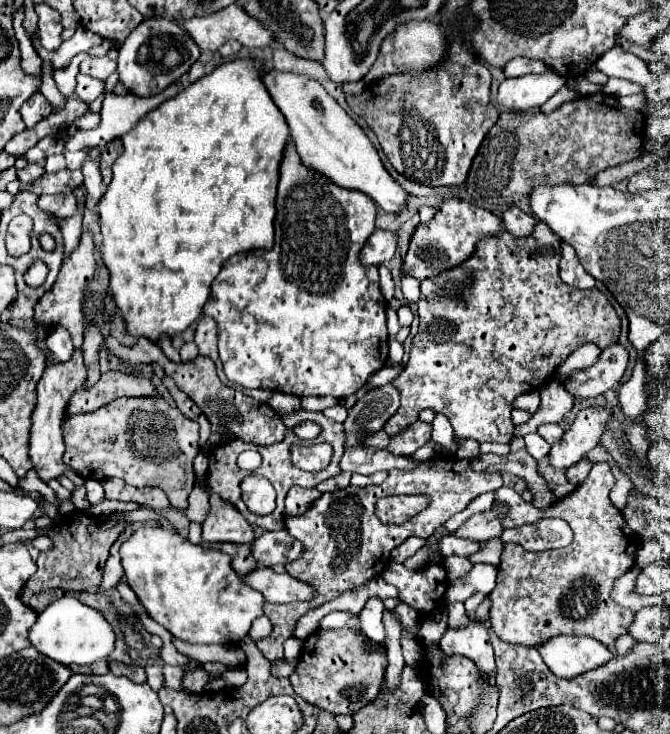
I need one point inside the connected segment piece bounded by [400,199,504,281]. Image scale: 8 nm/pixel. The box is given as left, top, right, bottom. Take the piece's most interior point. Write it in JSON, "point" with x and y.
{"point":[450,237]}

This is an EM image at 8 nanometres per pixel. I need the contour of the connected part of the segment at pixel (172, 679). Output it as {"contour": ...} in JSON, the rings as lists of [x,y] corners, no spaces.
{"contour":[[[164,667],[164,677],[166,677],[166,687],[172,687],[176,691],[180,691],[182,687],[182,673],[186,669],[182,667]]]}

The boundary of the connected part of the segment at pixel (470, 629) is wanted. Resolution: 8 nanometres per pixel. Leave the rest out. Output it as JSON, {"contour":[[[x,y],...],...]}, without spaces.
{"contour":[[[472,619],[466,629],[448,629],[440,639],[440,649],[446,657],[462,655],[472,659],[482,679],[490,679],[494,675],[494,653],[488,643],[486,623]]]}

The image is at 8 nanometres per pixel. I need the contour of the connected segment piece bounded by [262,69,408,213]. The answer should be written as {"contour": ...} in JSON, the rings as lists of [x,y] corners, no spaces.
{"contour":[[[272,69],[262,75],[262,83],[266,85],[272,101],[282,111],[290,127],[290,137],[302,157],[302,163],[330,177],[340,187],[370,195],[384,211],[400,211],[408,199],[408,193],[388,175],[378,157],[378,151],[360,129],[360,125],[348,117],[348,113],[326,93],[318,81],[306,75]]]}

